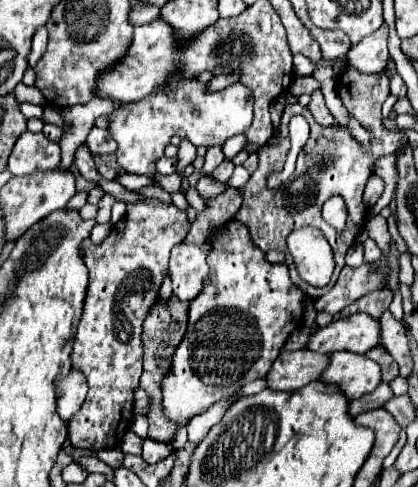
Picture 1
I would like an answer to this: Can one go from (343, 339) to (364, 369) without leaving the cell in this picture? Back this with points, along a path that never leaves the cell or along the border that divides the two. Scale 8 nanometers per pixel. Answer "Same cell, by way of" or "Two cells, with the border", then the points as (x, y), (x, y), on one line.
Two cells, with the border (330, 356), (331, 354), (336, 354), (338, 351), (349, 351), (353, 354), (365, 355)

